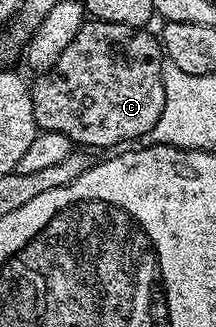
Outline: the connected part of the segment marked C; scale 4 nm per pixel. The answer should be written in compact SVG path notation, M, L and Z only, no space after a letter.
M84 22L57 63L30 84L36 128L65 133L83 149L118 148L126 139L147 137L165 108L165 56L160 40L149 32L129 25Z

